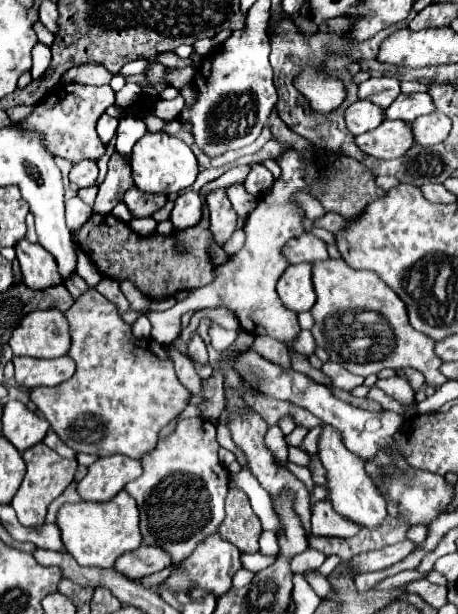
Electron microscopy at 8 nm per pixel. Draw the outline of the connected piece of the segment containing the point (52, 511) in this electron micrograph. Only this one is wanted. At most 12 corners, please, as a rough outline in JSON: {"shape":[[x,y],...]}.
{"shape":[[76,480],[58,496],[50,508],[46,522],[56,522],[58,508],[66,502],[78,502]]}

